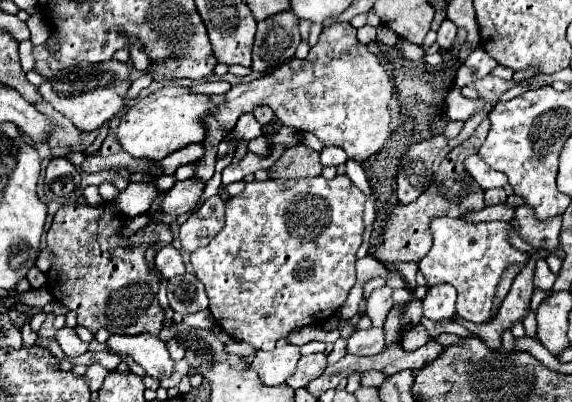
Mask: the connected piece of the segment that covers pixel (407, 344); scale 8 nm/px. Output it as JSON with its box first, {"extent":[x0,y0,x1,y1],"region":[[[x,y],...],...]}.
{"extent":[402,324,429,351],"region":[[[417,324],[412,327],[410,331],[404,332],[402,340],[402,348],[405,351],[416,350],[417,347],[423,347],[427,341],[429,341],[429,333],[427,333],[425,327],[422,324]]]}

